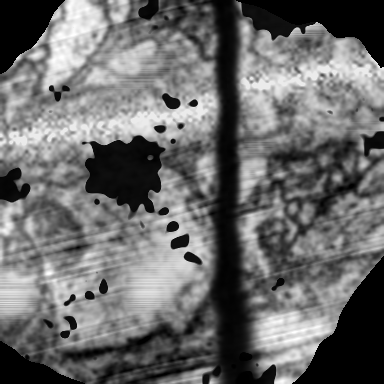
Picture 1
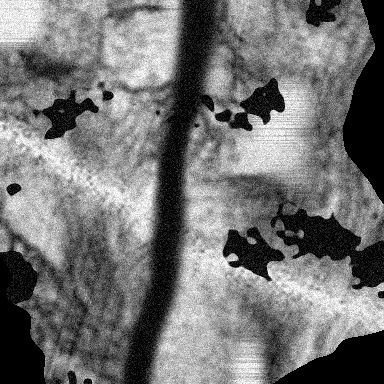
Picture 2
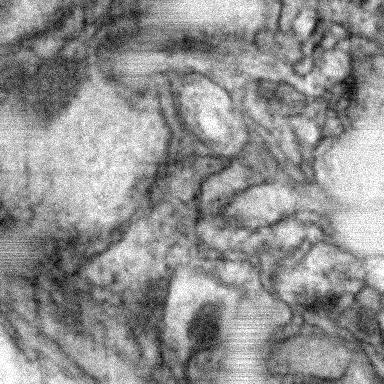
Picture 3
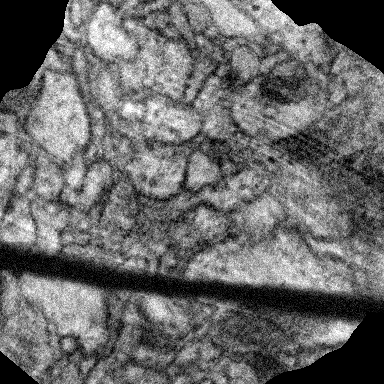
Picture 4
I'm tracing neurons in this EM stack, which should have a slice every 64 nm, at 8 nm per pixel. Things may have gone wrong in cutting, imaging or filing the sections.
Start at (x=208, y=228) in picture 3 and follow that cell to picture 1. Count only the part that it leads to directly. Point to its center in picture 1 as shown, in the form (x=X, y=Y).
(x=248, y=174)

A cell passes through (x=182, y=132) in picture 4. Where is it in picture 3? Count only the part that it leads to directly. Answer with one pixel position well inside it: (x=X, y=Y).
(x=286, y=236)

